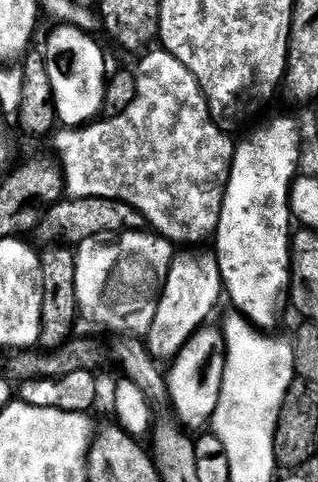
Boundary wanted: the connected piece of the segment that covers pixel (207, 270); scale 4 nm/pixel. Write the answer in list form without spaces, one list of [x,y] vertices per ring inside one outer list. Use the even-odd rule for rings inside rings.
[[[190,246],[188,250],[179,249],[174,258],[173,270],[170,273],[169,285],[165,291],[165,299],[161,301],[160,311],[148,333],[149,339],[172,343],[172,350],[179,351],[197,332],[195,332],[214,310],[224,289],[221,278],[219,262],[215,251],[204,249],[204,246]]]

